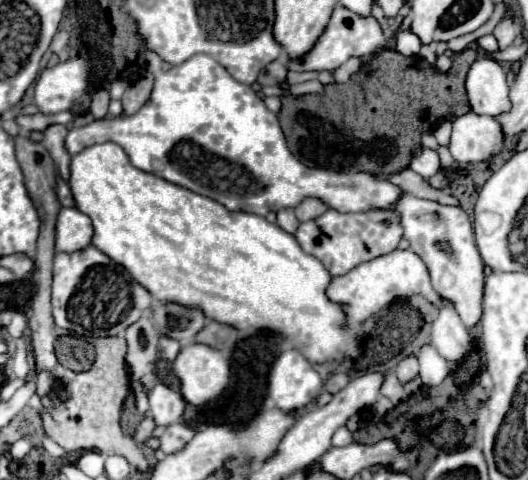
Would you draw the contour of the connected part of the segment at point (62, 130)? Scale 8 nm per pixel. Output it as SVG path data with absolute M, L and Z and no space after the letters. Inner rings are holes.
M50 125L44 131L44 139L42 139L42 145L46 145L46 149L52 155L54 163L58 165L58 173L64 181L68 181L68 177L70 177L70 159L72 159L72 155L68 153L68 149L64 145L66 135L68 135L68 129L64 125Z

